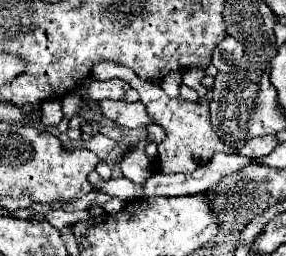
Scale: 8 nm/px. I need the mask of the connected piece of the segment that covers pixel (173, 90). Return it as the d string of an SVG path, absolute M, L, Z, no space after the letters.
M173 72L163 78L160 86L170 98L176 98L179 96L180 84L182 84L181 73Z

